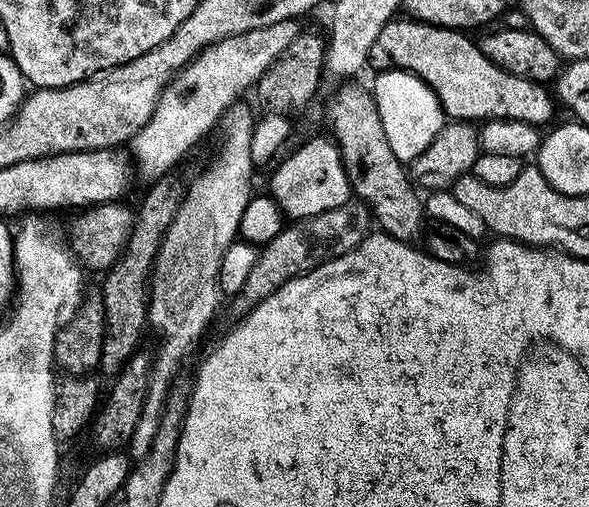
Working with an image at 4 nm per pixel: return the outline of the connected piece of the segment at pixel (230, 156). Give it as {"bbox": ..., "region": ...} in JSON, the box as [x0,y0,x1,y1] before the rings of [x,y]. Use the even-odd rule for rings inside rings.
{"bbox":[130,103,254,459],"region":[[[237,103],[231,108],[228,108],[223,113],[219,124],[218,132],[220,131],[220,154],[189,183],[188,189],[183,190],[180,204],[176,207],[176,217],[170,223],[170,227],[166,231],[166,235],[162,239],[162,243],[158,247],[158,255],[156,256],[156,261],[152,265],[152,275],[148,283],[148,325],[154,332],[160,336],[160,346],[157,347],[156,353],[154,352],[154,360],[152,363],[152,375],[148,378],[148,390],[146,391],[146,403],[142,407],[142,415],[138,419],[138,427],[134,427],[134,435],[130,442],[130,450],[132,449],[131,456],[133,458],[139,459],[146,455],[146,451],[150,447],[150,443],[154,439],[154,435],[158,431],[158,423],[160,422],[160,417],[164,413],[164,405],[170,398],[170,394],[173,392],[174,386],[172,384],[176,381],[176,376],[180,373],[180,368],[184,365],[184,360],[191,355],[196,349],[196,344],[199,343],[200,339],[203,337],[204,332],[208,329],[208,324],[216,317],[216,308],[220,305],[220,300],[222,300],[222,294],[220,292],[220,268],[222,267],[222,259],[226,255],[226,251],[231,247],[232,242],[237,240],[238,234],[240,232],[240,220],[242,219],[242,211],[246,211],[246,203],[250,196],[250,190],[248,190],[248,183],[252,177],[252,168],[254,168],[254,162],[252,156],[250,155],[250,139],[252,138],[252,126],[254,124],[254,116],[247,109],[243,103]]]}

